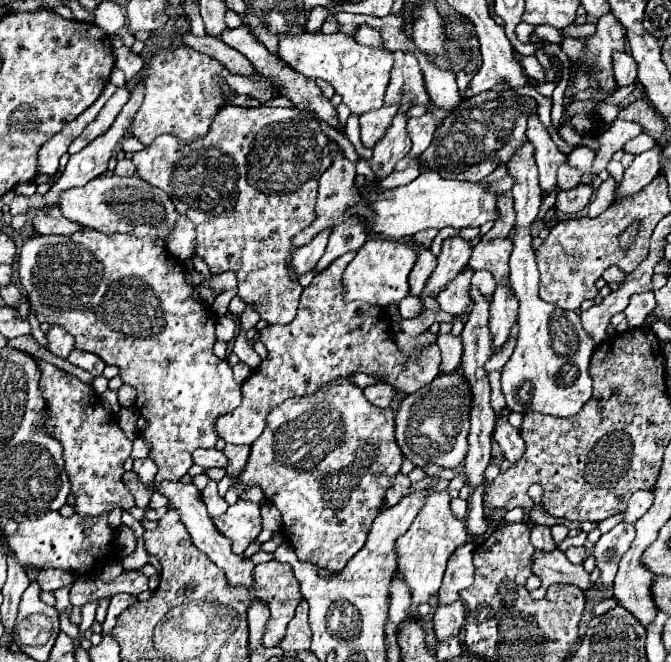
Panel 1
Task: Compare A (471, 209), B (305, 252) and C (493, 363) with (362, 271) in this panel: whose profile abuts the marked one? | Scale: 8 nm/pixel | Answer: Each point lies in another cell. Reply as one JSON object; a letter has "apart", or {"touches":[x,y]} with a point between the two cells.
{"A":{"touches":[395,240]},"B":"apart","C":"apart"}

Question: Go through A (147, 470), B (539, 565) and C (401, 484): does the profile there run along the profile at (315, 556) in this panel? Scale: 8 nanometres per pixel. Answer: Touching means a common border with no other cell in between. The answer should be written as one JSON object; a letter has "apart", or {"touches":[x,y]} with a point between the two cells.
{"A":"apart","B":"apart","C":{"touches":[389,487]}}

